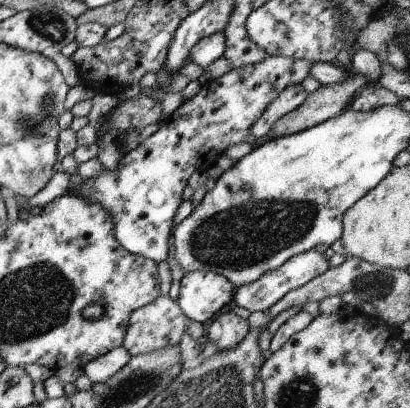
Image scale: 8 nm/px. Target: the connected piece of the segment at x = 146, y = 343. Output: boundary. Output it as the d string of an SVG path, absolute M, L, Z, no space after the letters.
M159 295L152 302L134 309L130 313L121 346L128 354L135 355L159 349L162 345L178 343L182 330L185 330L188 323L188 319L180 307L168 295Z

